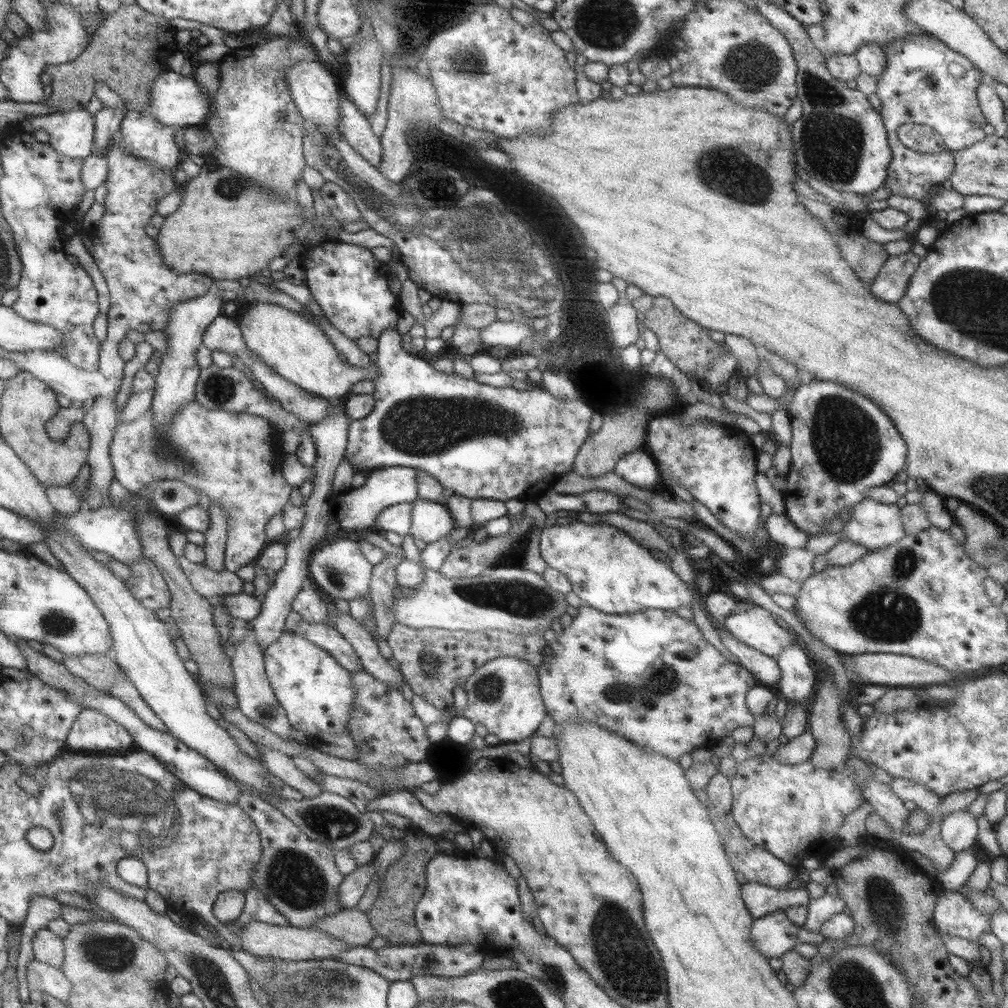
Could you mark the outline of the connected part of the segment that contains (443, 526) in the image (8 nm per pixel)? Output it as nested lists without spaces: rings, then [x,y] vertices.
[[[417,498],[411,503],[411,529],[409,535],[424,543],[432,543],[446,536],[453,528],[454,520],[441,503]]]

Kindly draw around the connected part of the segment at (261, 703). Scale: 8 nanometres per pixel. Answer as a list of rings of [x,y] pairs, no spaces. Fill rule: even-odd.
[[[251,628],[247,629],[245,637],[243,637],[243,639],[235,645],[234,650],[230,652],[230,660],[235,684],[234,693],[237,699],[237,708],[241,711],[241,714],[244,714],[253,722],[258,722],[265,726],[265,728],[271,730],[271,732],[279,735],[279,737],[292,740],[293,734],[291,734],[291,729],[293,728],[291,728],[285,711],[279,702],[277,702],[269,680],[267,680],[265,676],[263,653],[261,652],[261,647],[257,645],[255,633],[251,631]]]

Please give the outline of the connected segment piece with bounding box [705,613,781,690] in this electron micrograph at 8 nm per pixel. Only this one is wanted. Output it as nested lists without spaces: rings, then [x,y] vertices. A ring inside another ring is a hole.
[[[707,613],[705,615],[724,647],[737,658],[738,664],[746,668],[758,684],[775,690],[779,685],[781,674],[774,657],[753,650],[741,641],[737,641],[735,637],[731,636],[727,627],[723,625],[723,620],[716,620],[708,616]]]

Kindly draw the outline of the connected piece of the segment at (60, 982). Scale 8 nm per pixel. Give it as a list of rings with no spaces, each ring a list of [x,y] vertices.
[[[33,959],[25,968],[25,981],[28,991],[47,993],[59,1001],[69,997],[70,983],[59,969]]]

